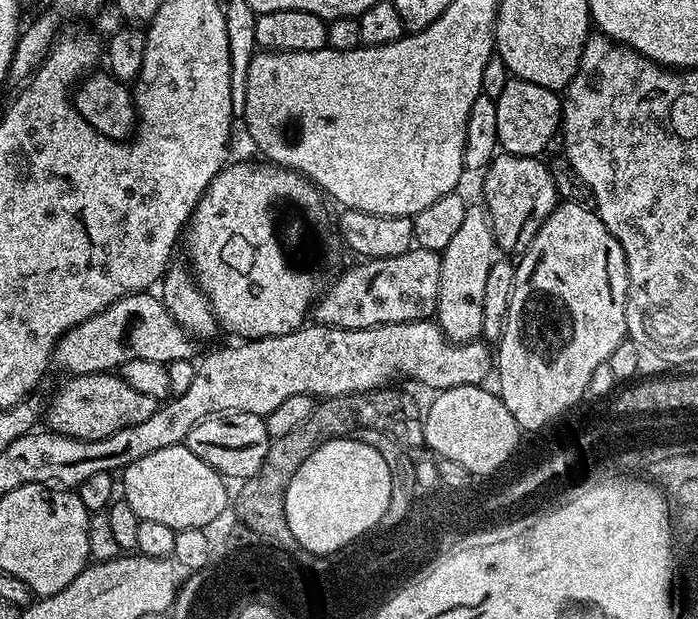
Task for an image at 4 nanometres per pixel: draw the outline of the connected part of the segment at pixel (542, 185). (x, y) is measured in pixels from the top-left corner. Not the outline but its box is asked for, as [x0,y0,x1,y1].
[482,152,559,255]

